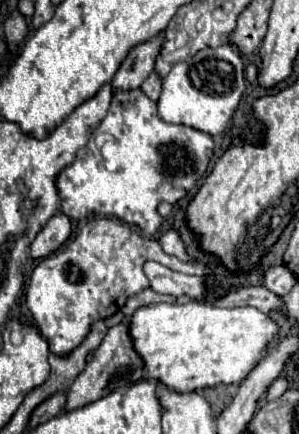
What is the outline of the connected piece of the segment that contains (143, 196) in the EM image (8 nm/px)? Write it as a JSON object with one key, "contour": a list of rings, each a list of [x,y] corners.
{"contour":[[[141,90],[115,92],[107,114],[109,116],[99,124],[99,132],[109,132],[113,136],[113,142],[109,142],[111,146],[103,146],[99,148],[99,152],[91,150],[89,146],[81,148],[77,152],[73,166],[67,166],[57,178],[61,212],[73,220],[83,218],[91,212],[103,216],[115,216],[127,224],[139,226],[145,236],[153,236],[161,226],[161,216],[157,214],[157,204],[163,200],[161,190],[173,186],[175,200],[181,200],[195,186],[195,182],[207,172],[207,166],[213,158],[213,140],[209,134],[199,132],[195,128],[163,122],[157,116],[157,104],[149,100]]]}

